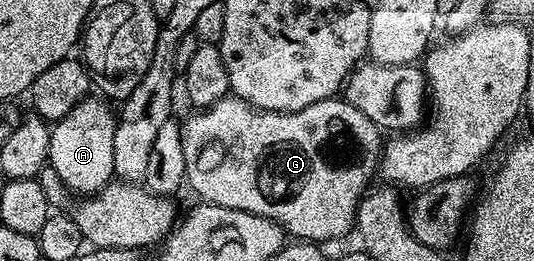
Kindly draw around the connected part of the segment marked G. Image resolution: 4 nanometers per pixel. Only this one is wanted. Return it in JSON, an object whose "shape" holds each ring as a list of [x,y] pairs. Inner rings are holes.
{"shape":[[[227,96],[209,109],[202,108],[191,116],[187,122],[181,123],[182,139],[184,140],[184,160],[186,161],[186,180],[189,189],[194,189],[199,194],[203,203],[219,206],[220,208],[236,208],[240,212],[259,214],[272,220],[286,231],[294,240],[305,240],[315,244],[323,244],[329,238],[342,238],[346,233],[353,231],[358,216],[358,203],[362,201],[371,185],[370,177],[375,177],[380,166],[384,134],[377,124],[373,123],[363,112],[353,107],[345,97],[335,96],[325,98],[316,104],[308,104],[308,108],[300,108],[295,114],[281,114],[275,110],[259,110],[249,106],[242,98]]]}

